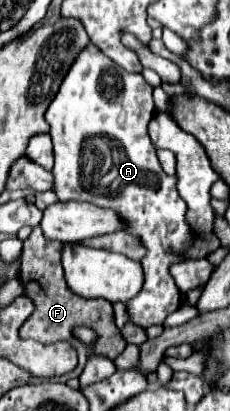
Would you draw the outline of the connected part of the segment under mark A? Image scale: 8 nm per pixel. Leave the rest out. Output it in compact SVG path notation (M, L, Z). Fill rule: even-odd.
M89 43L71 65L71 71L67 71L55 99L51 101L45 117L51 125L51 137L55 145L55 193L59 201L87 201L99 207L111 207L123 219L127 219L129 229L127 233L139 235L143 245L149 249L143 257L143 273L145 283L139 295L127 303L127 315L129 323L147 329L151 325L161 325L167 315L177 311L181 307L181 293L177 291L177 285L173 277L169 275L169 265L175 261L181 261L179 255L185 247L191 243L191 227L185 223L185 203L177 193L175 177L165 175L165 171L159 165L155 147L147 135L147 123L155 115L155 103L153 103L153 87L143 79L141 73L129 73L123 71L119 65L115 65L99 47Z

